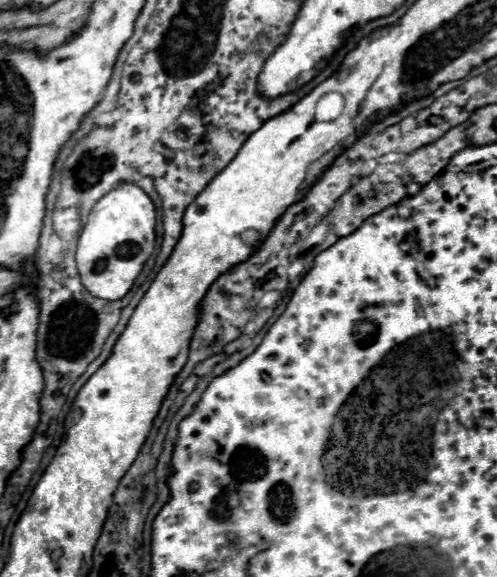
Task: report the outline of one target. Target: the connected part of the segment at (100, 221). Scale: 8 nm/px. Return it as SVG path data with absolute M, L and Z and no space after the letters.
M120 183L106 193L92 209L88 223L78 239L76 263L82 285L98 299L122 299L134 279L140 275L144 261L152 255L156 233L156 211L150 197L132 183Z

